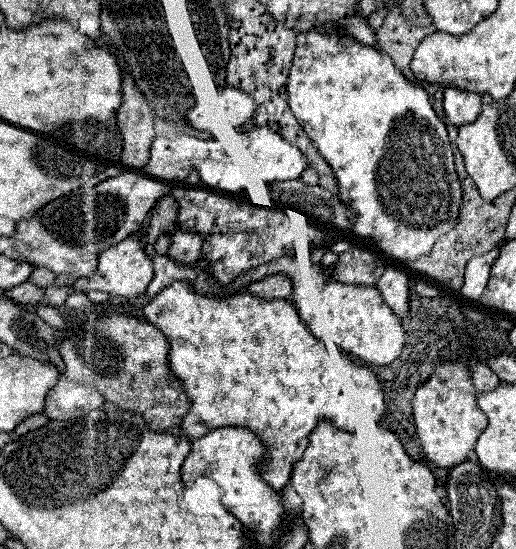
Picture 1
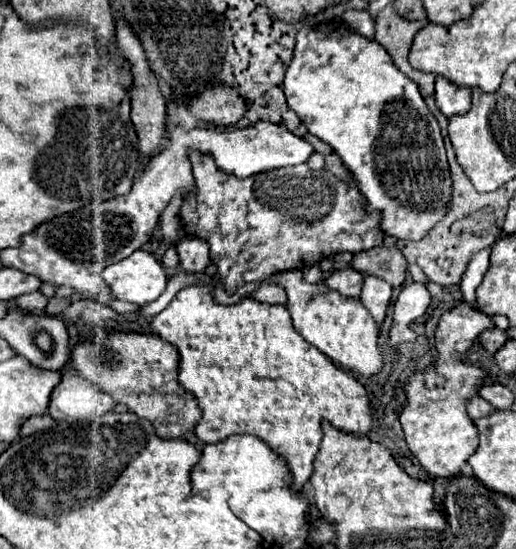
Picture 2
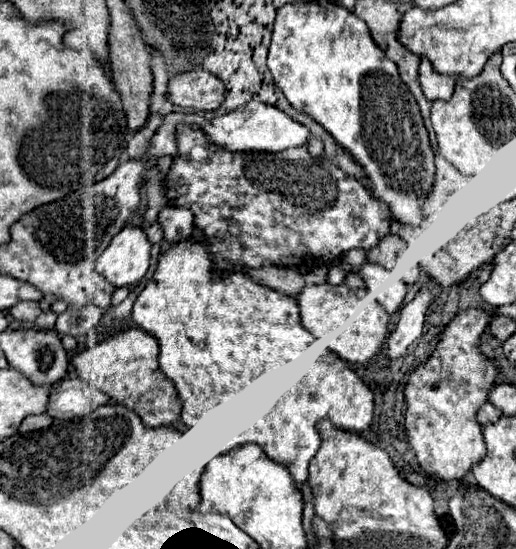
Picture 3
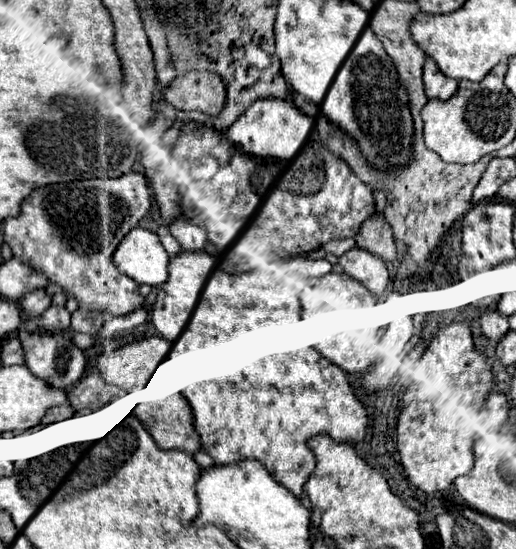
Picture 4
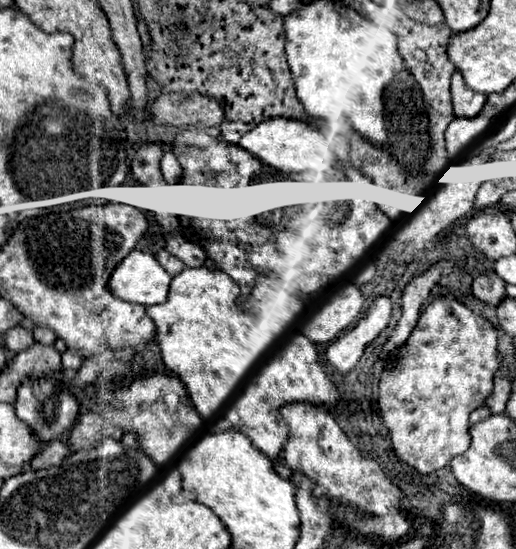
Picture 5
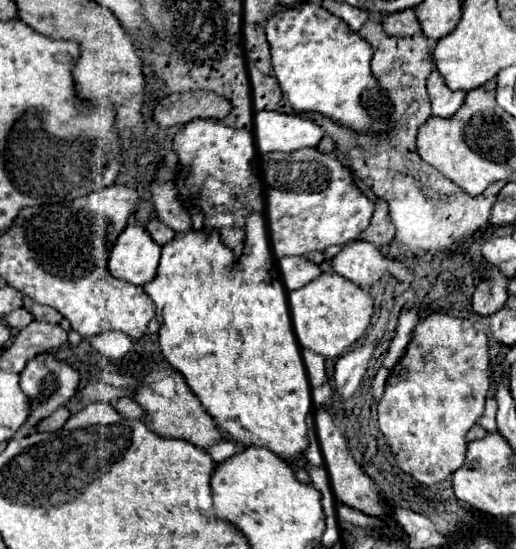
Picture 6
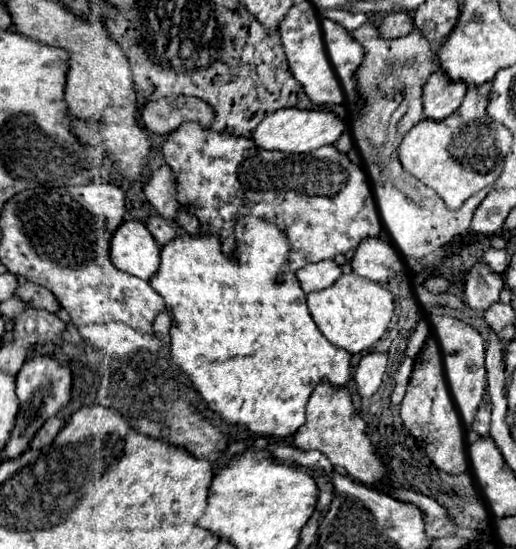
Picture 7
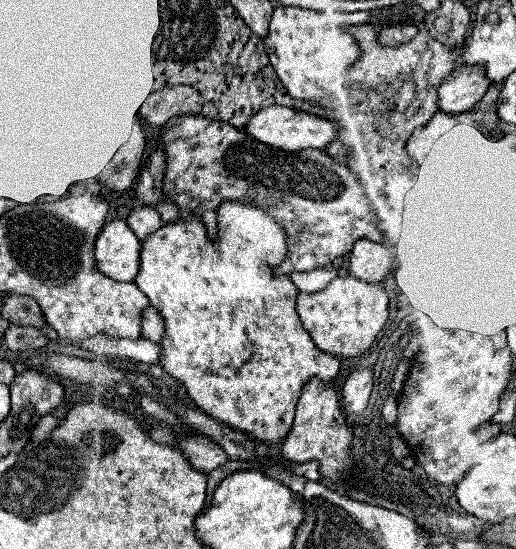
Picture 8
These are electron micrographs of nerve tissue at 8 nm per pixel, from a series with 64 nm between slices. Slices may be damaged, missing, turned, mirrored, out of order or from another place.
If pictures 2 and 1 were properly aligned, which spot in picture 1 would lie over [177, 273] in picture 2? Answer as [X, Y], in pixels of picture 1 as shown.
[166, 260]

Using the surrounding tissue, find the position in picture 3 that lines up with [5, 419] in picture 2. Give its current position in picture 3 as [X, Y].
[1, 419]

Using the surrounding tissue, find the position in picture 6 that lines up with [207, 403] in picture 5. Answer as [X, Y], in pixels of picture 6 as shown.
[198, 380]

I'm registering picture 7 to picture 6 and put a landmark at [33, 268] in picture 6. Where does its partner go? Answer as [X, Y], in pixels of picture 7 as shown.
[32, 251]

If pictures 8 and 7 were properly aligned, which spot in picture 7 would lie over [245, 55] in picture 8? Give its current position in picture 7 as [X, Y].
[255, 60]

